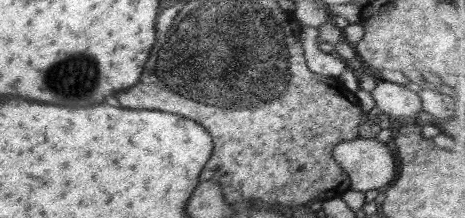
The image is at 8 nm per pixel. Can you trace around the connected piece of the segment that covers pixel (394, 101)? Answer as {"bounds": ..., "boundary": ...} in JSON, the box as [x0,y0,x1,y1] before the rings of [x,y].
{"bounds":[371,80,422,120],"boundary":[[[378,80],[371,95],[375,106],[389,116],[418,120],[418,113],[422,111],[418,93],[408,89],[406,85]]]}

